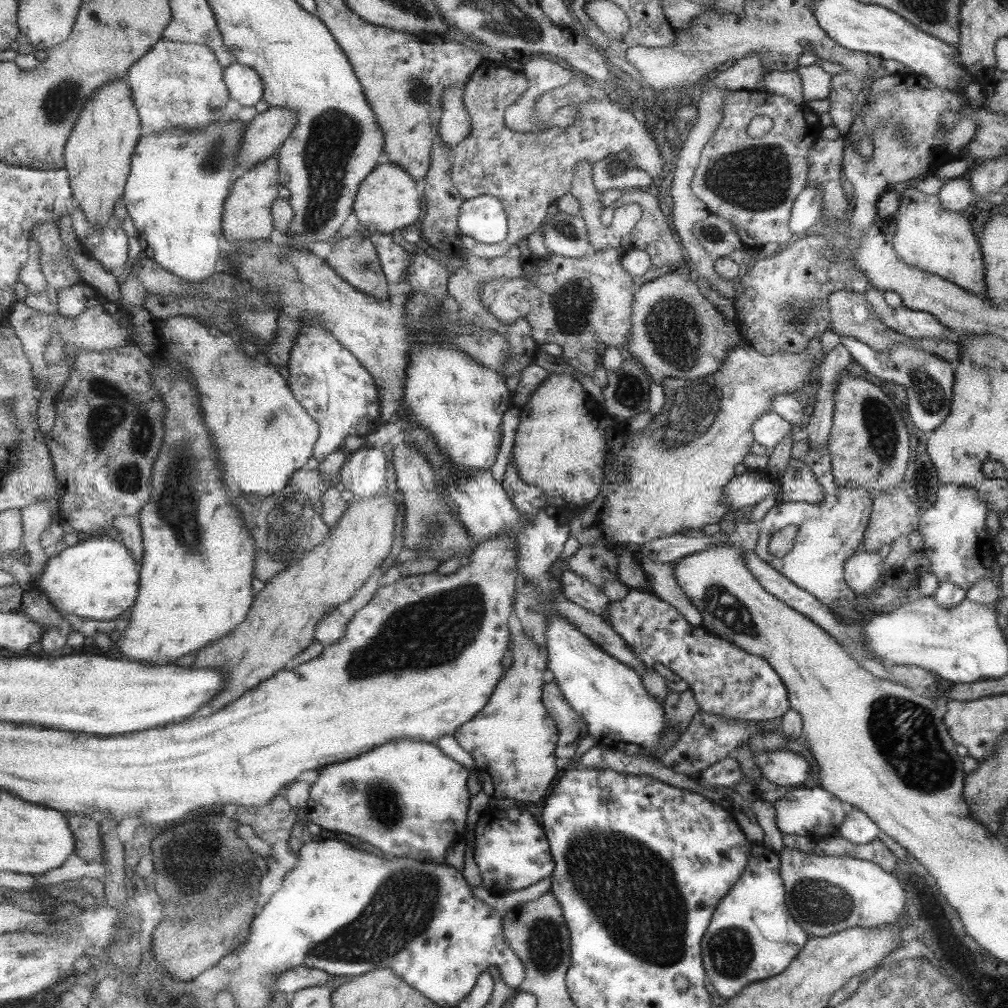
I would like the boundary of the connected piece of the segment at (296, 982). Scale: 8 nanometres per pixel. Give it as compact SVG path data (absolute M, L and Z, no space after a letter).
M306 966L295 967L295 970L289 972L279 973L277 976L277 990L281 992L293 992L303 990L303 988L314 987L319 985L333 985L334 975L329 974L327 971L311 968Z

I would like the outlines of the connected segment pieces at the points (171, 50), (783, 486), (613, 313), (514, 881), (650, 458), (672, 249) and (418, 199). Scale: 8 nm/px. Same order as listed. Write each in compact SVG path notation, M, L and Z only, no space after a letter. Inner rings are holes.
M162 39L155 44L151 52L130 69L128 76L132 97L148 134L160 133L169 129L183 129L184 131L202 129L212 122L227 117L225 108L229 102L229 90L227 90L227 84L223 78L225 68L209 46L195 43L165 42Z
M793 456L777 485L780 502L817 504L824 499L824 490L815 480L810 468L801 459Z
M605 248L604 250L597 250L595 256L584 256L583 258L567 258L559 254L551 253L550 256L544 256L540 259L539 266L536 271L533 272L531 279L525 278L507 278L499 277L496 279L489 279L481 289L482 301L486 308L488 308L497 319L501 320L501 323L513 324L517 322L519 318L527 319L528 323L532 324L533 336L536 341L541 343L556 343L562 347L561 357L565 362L568 362L573 368L580 370L581 372L595 378L595 368L599 366L601 356L605 352L607 346L614 346L616 349L624 352L624 348L630 340L630 328L631 328L631 311L633 309L633 282L631 281L631 274L622 266L621 263L622 253L619 253L612 248Z
M517 807L508 810L486 809L481 814L474 858L481 870L483 886L499 893L529 888L551 877L556 869L543 821L539 822L531 810Z
M812 338L808 342L808 347L804 348L801 352L797 354L785 353L785 352L774 352L771 356L766 356L759 354L753 347L750 347L748 344L741 343L740 345L731 347L729 352L726 354L725 360L723 360L722 365L711 374L707 376L701 376L701 378L694 378L691 380L684 380L679 378L667 377L662 380L661 388L666 396L666 401L662 410L657 413L657 416L652 417L652 421L643 429L638 430L637 432L628 432L627 429L623 427L623 423L619 421L614 421L613 424L606 427L606 448L607 448L607 457L606 457L606 466L605 466L605 484L601 486L601 492L598 494L596 499L585 509L580 510L577 515L574 516L571 522L571 538L575 538L581 546L593 546L593 544L600 544L600 547L607 545L613 551L617 546L623 546L627 548L627 552L633 556L638 565L641 567L641 570L646 574L647 579L651 584L651 589L653 589L653 594L662 599L663 602L670 603L671 606L674 606L679 614L683 615L683 618L686 619L688 623L692 626L699 627L702 624L702 615L700 611L689 601L689 598L686 597L685 592L682 588L679 587L678 580L675 580L674 577L674 562L669 563L659 563L654 560L645 560L641 555L639 555L639 550L643 548L647 542L659 539L660 537L671 536L673 534L679 534L685 530L690 529L702 529L706 525L717 524L722 519L723 514L726 512L726 504L722 502L723 498L723 488L726 486L727 482L734 477L733 468L737 464L741 464L747 454L749 454L749 446L754 442L754 438L751 432L751 425L758 420L759 417L762 417L765 413L770 410L771 403L774 401L774 398L778 394L791 393L797 388L800 388L805 384L805 382L811 381L816 382L816 369L814 367L816 363L818 365L822 361L825 353L821 350L821 344L817 338ZM628 461L630 466L627 471L625 481L623 479L623 462Z
M623 190L621 196L615 200L612 205L602 209L602 225L608 227L609 224L612 223L614 210L619 208L619 206L629 203L637 204L640 208L640 217L630 232L629 244L631 248L644 250L649 255L651 267L653 268L673 266L674 264L678 269L686 269L686 259L683 248L675 241L675 238L671 235L671 230L667 228L668 221L666 216L664 216L663 212L659 209L659 204L657 203L658 198L659 197L647 193L647 190Z
M388 162L377 166L374 173L361 185L354 212L359 218L362 229L369 234L391 234L411 226L421 218L425 207L424 196L417 190L417 182L403 167Z

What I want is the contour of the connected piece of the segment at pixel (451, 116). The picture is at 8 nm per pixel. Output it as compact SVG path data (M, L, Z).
M456 86L443 98L440 137L453 152L472 133L472 117L464 102L466 86Z

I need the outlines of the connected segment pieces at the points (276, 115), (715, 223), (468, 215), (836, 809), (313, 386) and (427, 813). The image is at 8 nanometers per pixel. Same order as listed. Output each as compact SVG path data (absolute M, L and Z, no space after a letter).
M270 107L270 108L269 108L269 109L268 109L268 110L267 110L267 111L266 111L266 112L263 112L263 113L262 113L262 114L257 114L257 116L255 116L255 117L254 117L254 119L253 119L253 121L251 121L251 123L249 123L249 125L248 125L248 129L247 129L247 130L246 130L246 135L245 135L245 136L244 136L244 143L243 143L243 144L242 144L242 151L241 151L241 154L240 154L240 159L239 159L239 162L238 162L238 168L239 168L239 172L241 172L241 168L240 168L240 167L239 167L239 166L243 166L243 164L248 164L248 170L251 170L251 168L253 168L253 167L254 167L254 166L257 166L257 165L258 165L258 164L259 164L259 163L264 163L264 162L265 162L265 161L266 161L266 160L267 160L267 159L270 159L270 158L271 158L271 157L273 157L273 156L275 156L275 154L277 154L277 152L278 152L278 151L279 151L279 150L280 150L280 148L281 148L281 147L282 147L282 146L283 146L283 145L284 145L284 144L285 144L285 141L286 141L286 140L287 140L287 139L288 139L288 138L289 138L289 137L290 137L290 136L291 136L291 133L292 133L292 132L293 132L293 131L294 131L294 130L295 130L295 129L296 129L296 126L297 126L297 125L298 125L298 116L297 116L297 114L293 114L293 112L291 112L291 110L287 110L287 108L281 108L281 107Z
M708 213L703 220L696 221L692 226L691 232L697 239L697 242L708 252L709 256L715 259L718 257L729 257L731 252L735 252L735 250L744 251L745 249L745 246L739 238L736 226L727 219L711 213Z
M483 195L466 199L459 215L461 235L472 236L479 242L503 242L509 232L509 219L503 203L494 196Z
M812 784L795 787L772 805L775 808L776 825L781 834L798 834L813 840L822 838L827 832L837 831L845 816L844 805L835 796Z
M299 319L299 323L304 326L304 329L292 350L288 381L299 402L302 402L307 412L320 424L320 437L314 448L314 458L321 462L333 450L342 449L343 440L347 436L366 438L381 427L382 406L379 387L370 370L367 370L367 367L364 367L362 362L359 362L359 359L355 358L355 355L343 346L334 334L330 333L330 330L319 325L315 326L314 323L309 323L305 319Z
M403 737L370 750L367 754L360 754L357 758L321 768L319 778L313 783L311 796L307 801L308 816L311 822L321 828L357 836L385 854L411 856L419 858L419 861L447 865L447 852L466 834L465 826L472 799L469 792L471 776L473 776L472 769L445 754L436 742Z

